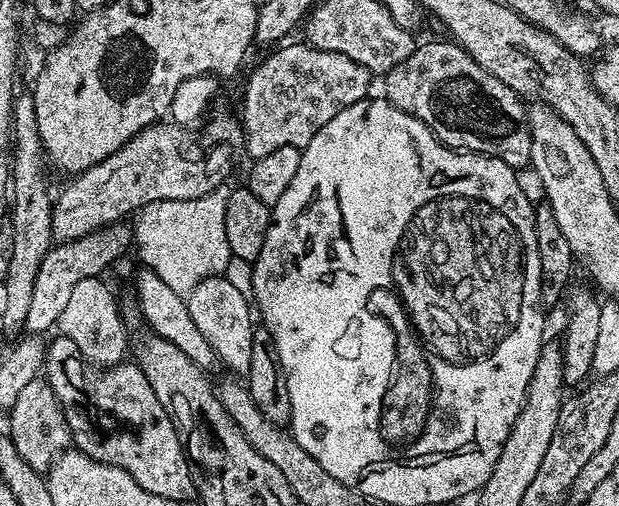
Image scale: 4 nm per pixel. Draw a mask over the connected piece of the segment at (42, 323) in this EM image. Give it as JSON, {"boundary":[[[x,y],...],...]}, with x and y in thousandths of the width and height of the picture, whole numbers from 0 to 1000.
{"boundary":[[[204,437],[179,441],[128,472],[110,472],[82,486],[81,498],[65,524],[65,540],[58,543],[58,565],[52,579],[52,597],[45,611],[40,652],[48,658],[74,658],[94,636],[97,619],[110,605],[116,571],[137,551],[157,551],[176,520],[184,520],[204,494],[213,488],[213,449]]]}

